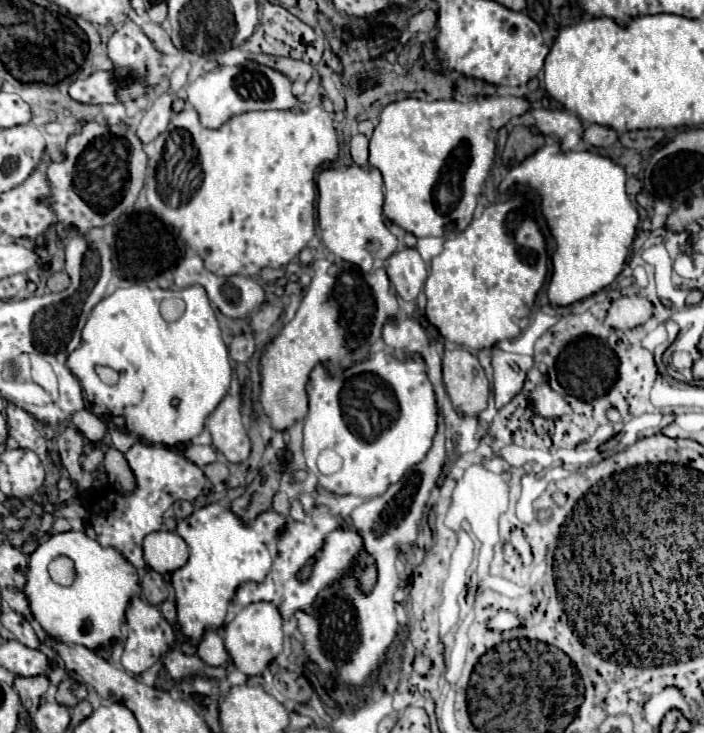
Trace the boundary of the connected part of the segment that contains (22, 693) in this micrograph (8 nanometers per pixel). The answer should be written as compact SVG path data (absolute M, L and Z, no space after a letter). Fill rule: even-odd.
M37 676L37 678L15 678L15 688L19 692L19 698L29 714L33 714L39 706L41 696L49 688L49 678L47 676Z

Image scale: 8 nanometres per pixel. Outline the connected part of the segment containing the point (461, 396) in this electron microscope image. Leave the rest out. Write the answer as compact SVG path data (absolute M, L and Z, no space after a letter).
M445 348L443 382L455 410L463 414L479 414L487 408L491 392L489 382L477 356L467 348Z

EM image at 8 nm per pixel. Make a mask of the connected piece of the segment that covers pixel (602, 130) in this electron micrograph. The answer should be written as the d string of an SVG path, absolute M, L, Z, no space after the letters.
M585 124L585 136L587 142L591 142L593 146L611 146L615 142L619 142L619 134L613 128L607 126L599 126L599 124Z

